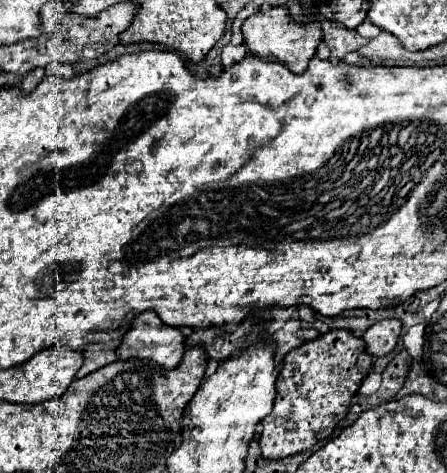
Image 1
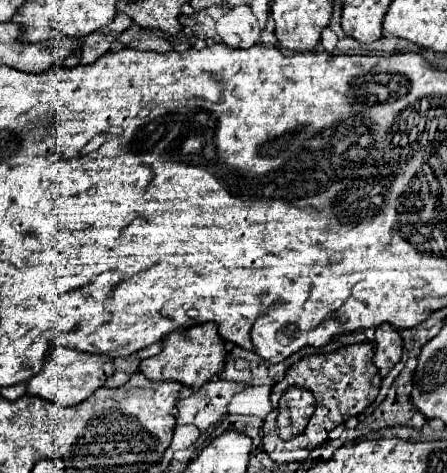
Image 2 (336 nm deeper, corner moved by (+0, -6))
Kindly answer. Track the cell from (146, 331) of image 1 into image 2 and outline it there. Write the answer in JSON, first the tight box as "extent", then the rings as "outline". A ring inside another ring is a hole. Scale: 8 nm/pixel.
{"extent":[139,323,225,389],"outline":[[[201,323],[181,331],[173,331],[161,341],[161,345],[161,353],[141,361],[139,367],[139,371],[151,381],[179,381],[187,387],[199,389],[203,383],[213,379],[225,365],[225,341],[217,333],[215,323]]]}

